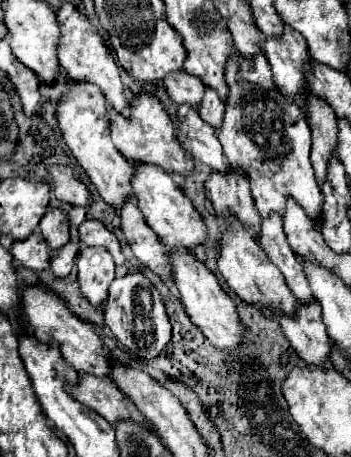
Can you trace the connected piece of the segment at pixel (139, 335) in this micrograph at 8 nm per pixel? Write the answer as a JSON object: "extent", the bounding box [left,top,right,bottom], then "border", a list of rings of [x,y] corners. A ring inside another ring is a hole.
{"extent":[104,272,172,360],"border":[[[140,272],[126,274],[112,282],[110,296],[104,306],[104,316],[106,316],[106,324],[112,330],[112,334],[116,336],[116,340],[124,348],[128,348],[134,356],[144,358],[144,360],[156,358],[172,338],[172,326],[170,326],[166,308],[160,300],[160,294],[154,288],[154,284],[150,282],[150,278],[146,278]]]}

